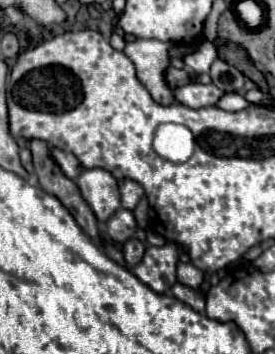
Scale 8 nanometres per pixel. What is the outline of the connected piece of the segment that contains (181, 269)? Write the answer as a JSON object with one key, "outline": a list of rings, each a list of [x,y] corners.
{"outline":[[[179,263],[177,265],[177,281],[185,287],[191,287],[195,291],[201,291],[201,283],[203,283],[203,271],[199,271],[195,265],[191,263]]]}

